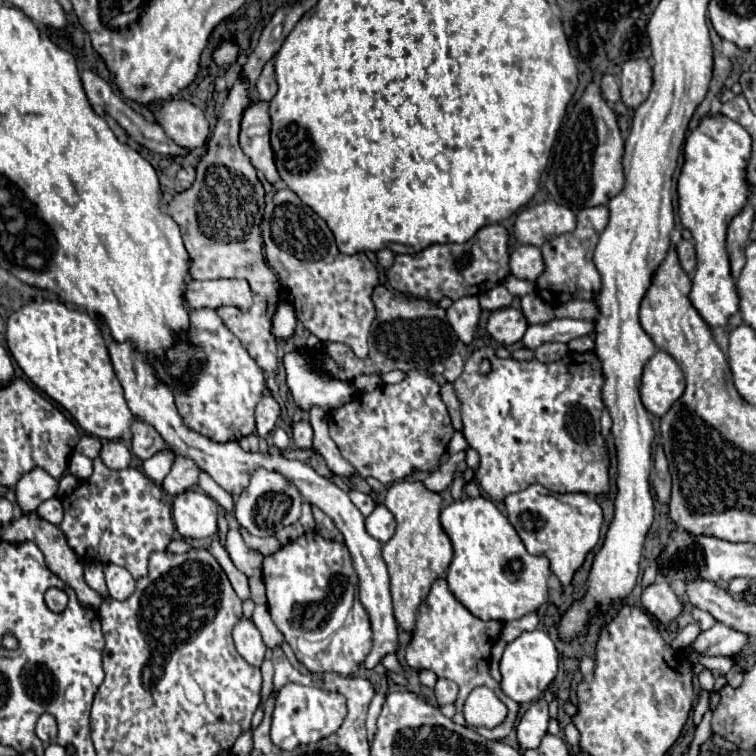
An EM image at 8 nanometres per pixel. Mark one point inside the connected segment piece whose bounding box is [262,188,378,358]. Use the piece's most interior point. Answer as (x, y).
(332, 293)

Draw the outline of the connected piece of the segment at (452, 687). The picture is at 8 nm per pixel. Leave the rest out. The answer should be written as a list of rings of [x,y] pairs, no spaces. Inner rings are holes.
[[[438,678],[436,686],[434,686],[434,696],[436,696],[438,706],[454,704],[454,702],[456,702],[456,694],[458,694],[458,686],[456,686],[452,680]]]

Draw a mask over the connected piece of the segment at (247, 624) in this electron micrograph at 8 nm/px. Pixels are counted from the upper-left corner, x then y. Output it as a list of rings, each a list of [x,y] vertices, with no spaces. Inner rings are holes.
[[[242,616],[238,620],[238,624],[232,630],[232,638],[236,644],[238,654],[252,666],[260,666],[264,660],[264,652],[266,652],[266,644],[260,636],[260,630],[256,628],[256,624],[252,620],[248,620],[246,616]]]

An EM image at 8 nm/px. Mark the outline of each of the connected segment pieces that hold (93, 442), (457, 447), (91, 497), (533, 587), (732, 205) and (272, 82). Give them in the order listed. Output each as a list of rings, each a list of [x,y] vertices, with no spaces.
[[[84,434],[84,436],[78,440],[78,444],[76,444],[76,452],[80,452],[80,454],[88,456],[90,460],[94,460],[94,458],[100,454],[100,440],[94,438],[94,436]]]
[[[456,432],[456,434],[452,436],[452,440],[450,440],[448,452],[450,452],[450,454],[456,454],[456,452],[460,452],[460,450],[466,450],[466,448],[468,448],[468,442],[466,442],[464,434],[462,434],[462,432]]]
[[[96,458],[94,474],[88,480],[82,480],[74,488],[74,492],[66,496],[62,502],[64,502],[64,520],[60,524],[60,530],[64,532],[70,548],[82,558],[98,558],[102,562],[124,566],[134,576],[134,580],[146,576],[150,554],[166,550],[168,544],[172,542],[174,522],[170,506],[162,502],[162,488],[136,468],[112,470],[106,464],[102,464],[100,458]]]
[[[488,498],[456,500],[442,508],[440,524],[452,542],[454,558],[446,572],[450,592],[480,620],[518,620],[548,598],[548,558],[526,552],[508,518]]]
[[[718,114],[716,118],[706,116],[684,144],[684,166],[676,190],[678,214],[684,228],[694,236],[698,258],[690,302],[712,330],[728,328],[730,316],[740,310],[740,294],[730,274],[730,260],[726,254],[726,228],[746,204],[746,164],[750,158],[750,142],[750,134],[740,124]]]
[[[268,62],[258,78],[258,84],[256,84],[256,90],[258,90],[258,96],[256,100],[262,100],[262,102],[270,102],[274,95],[277,93],[277,83],[275,79],[274,64]]]

